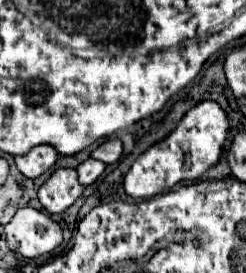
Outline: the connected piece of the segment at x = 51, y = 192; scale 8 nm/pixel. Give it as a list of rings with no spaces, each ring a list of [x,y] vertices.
[[[56,169],[40,187],[38,199],[48,213],[62,213],[82,195],[82,191],[84,185],[78,181],[76,169]]]

